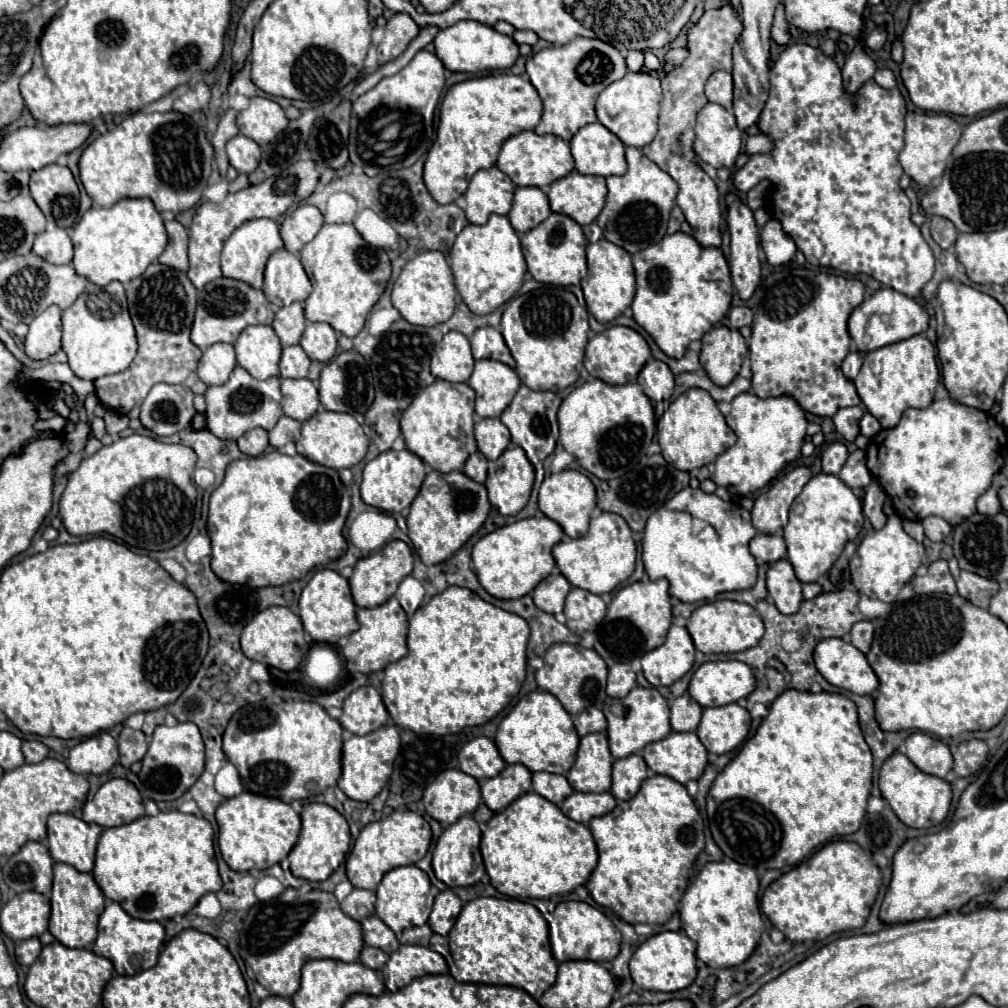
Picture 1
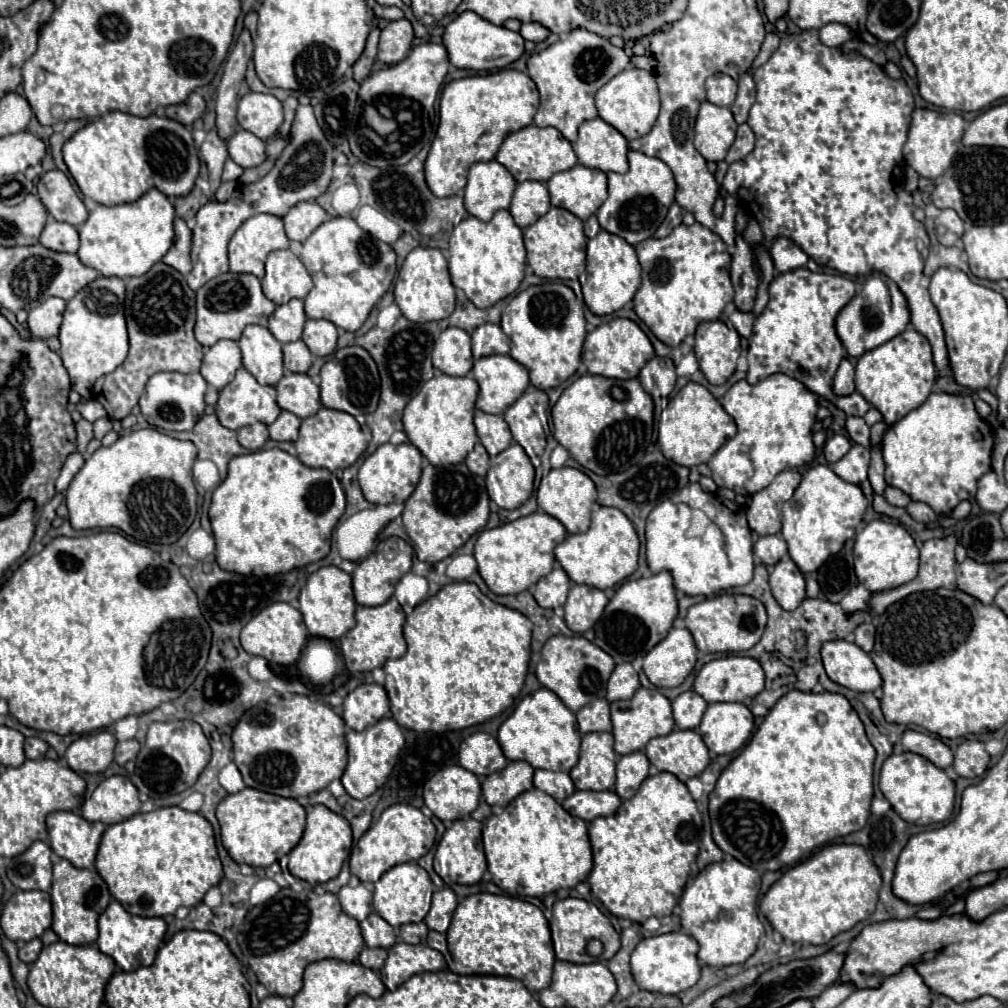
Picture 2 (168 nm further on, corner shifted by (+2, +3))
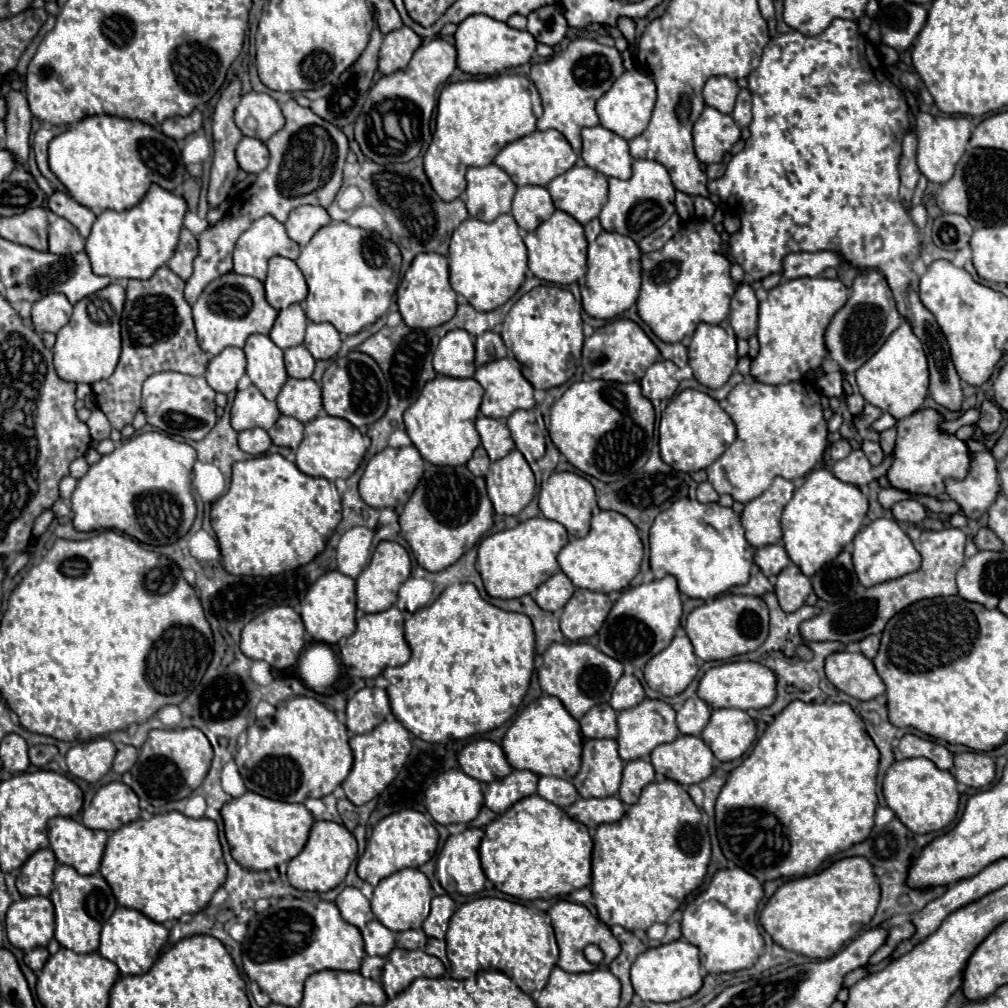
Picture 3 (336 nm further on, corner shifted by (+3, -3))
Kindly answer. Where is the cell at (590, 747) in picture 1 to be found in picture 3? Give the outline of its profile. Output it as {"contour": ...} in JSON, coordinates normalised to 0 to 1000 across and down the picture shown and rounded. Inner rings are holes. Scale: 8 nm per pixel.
{"contour":[[[581,733],[577,761],[567,777],[575,791],[605,791],[613,787],[617,761],[609,733]]]}

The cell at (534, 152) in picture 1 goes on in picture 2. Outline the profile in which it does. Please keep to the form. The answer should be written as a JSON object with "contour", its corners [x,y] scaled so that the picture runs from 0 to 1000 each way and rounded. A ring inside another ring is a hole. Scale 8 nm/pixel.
{"contour":[[[525,124],[517,130],[511,130],[503,134],[503,138],[497,142],[497,150],[493,150],[491,158],[505,168],[505,172],[511,176],[511,180],[543,180],[547,174],[566,168],[572,162],[572,154],[566,146],[566,142],[551,128],[551,126],[539,126]]]}

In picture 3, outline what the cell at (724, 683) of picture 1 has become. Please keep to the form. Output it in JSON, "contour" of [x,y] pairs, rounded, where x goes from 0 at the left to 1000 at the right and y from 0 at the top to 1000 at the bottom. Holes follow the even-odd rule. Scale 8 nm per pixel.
{"contour":[[[726,656],[700,666],[692,680],[692,691],[698,693],[706,703],[730,701],[730,703],[756,703],[766,699],[770,691],[770,670],[748,656]]]}

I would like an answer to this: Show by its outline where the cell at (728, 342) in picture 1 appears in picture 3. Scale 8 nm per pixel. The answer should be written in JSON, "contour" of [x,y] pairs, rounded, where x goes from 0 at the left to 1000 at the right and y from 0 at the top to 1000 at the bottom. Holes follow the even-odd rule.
{"contour":[[[694,320],[687,332],[683,356],[688,374],[696,382],[714,386],[730,368],[730,336],[724,334],[714,322]]]}

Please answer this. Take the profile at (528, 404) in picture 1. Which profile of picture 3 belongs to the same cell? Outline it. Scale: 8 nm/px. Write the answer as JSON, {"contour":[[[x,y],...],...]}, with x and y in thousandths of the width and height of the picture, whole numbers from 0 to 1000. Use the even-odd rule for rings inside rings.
{"contour":[[[530,404],[524,408],[512,408],[504,414],[504,424],[512,445],[524,459],[532,459],[542,447],[542,424],[538,410]]]}

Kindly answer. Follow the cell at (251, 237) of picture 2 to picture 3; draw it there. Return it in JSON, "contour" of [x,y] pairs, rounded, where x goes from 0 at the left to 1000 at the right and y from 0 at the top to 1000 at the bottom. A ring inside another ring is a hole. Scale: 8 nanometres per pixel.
{"contour":[[[264,213],[254,217],[248,227],[238,233],[232,247],[232,271],[262,279],[266,257],[272,253],[294,257],[298,243],[286,235],[278,219]]]}

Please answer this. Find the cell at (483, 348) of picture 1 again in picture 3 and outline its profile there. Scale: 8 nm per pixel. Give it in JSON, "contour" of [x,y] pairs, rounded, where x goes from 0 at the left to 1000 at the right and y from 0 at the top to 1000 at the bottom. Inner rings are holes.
{"contour":[[[482,328],[472,334],[472,362],[480,362],[502,352],[502,342],[492,328]]]}

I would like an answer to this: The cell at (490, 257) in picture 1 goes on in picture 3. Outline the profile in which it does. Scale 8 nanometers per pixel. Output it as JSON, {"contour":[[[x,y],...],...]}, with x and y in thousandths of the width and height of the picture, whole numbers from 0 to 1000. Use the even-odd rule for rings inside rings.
{"contour":[[[502,211],[488,221],[464,215],[448,233],[444,263],[448,287],[460,293],[472,309],[488,309],[500,303],[520,281],[524,267],[522,243],[510,215]]]}

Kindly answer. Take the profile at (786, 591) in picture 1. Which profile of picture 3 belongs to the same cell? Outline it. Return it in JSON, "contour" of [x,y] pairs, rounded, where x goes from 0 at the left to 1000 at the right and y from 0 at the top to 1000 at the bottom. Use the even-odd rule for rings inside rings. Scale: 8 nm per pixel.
{"contour":[[[788,559],[776,564],[770,572],[770,592],[780,608],[792,606],[798,600],[804,586],[804,574],[798,572],[798,568],[794,568],[794,564]]]}

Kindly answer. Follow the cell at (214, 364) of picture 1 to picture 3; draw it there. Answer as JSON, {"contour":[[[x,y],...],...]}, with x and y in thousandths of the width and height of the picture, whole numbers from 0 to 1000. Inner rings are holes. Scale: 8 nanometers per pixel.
{"contour":[[[226,344],[208,356],[202,374],[212,388],[228,390],[234,388],[234,382],[242,372],[242,366],[244,366],[242,348],[236,344]]]}

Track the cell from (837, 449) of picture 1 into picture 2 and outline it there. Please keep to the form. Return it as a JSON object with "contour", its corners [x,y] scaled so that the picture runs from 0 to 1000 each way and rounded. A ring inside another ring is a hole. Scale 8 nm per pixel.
{"contour":[[[824,432],[818,439],[818,455],[822,459],[828,459],[832,457],[840,447],[844,445],[844,438],[836,432]]]}

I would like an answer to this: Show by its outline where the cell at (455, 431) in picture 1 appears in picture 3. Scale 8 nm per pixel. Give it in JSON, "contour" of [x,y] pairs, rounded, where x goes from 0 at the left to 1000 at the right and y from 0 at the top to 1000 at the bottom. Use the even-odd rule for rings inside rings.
{"contour":[[[435,372],[425,378],[415,398],[401,408],[403,430],[417,451],[435,463],[462,461],[470,445],[476,441],[476,432],[470,424],[480,386],[470,376],[450,376]]]}

